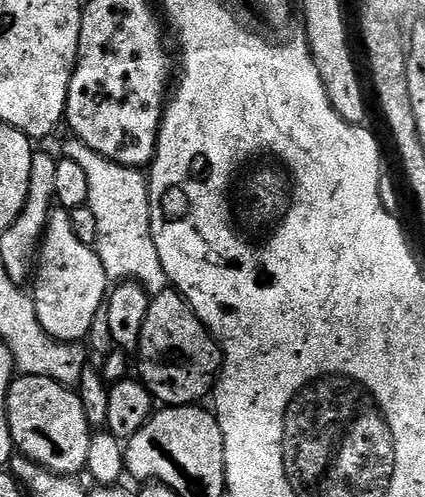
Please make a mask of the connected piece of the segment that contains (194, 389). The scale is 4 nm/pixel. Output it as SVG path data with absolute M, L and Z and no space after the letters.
M166 289L150 298L141 340L135 352L135 367L141 370L140 378L154 400L175 407L196 404L214 390L222 362L217 340L178 291Z

